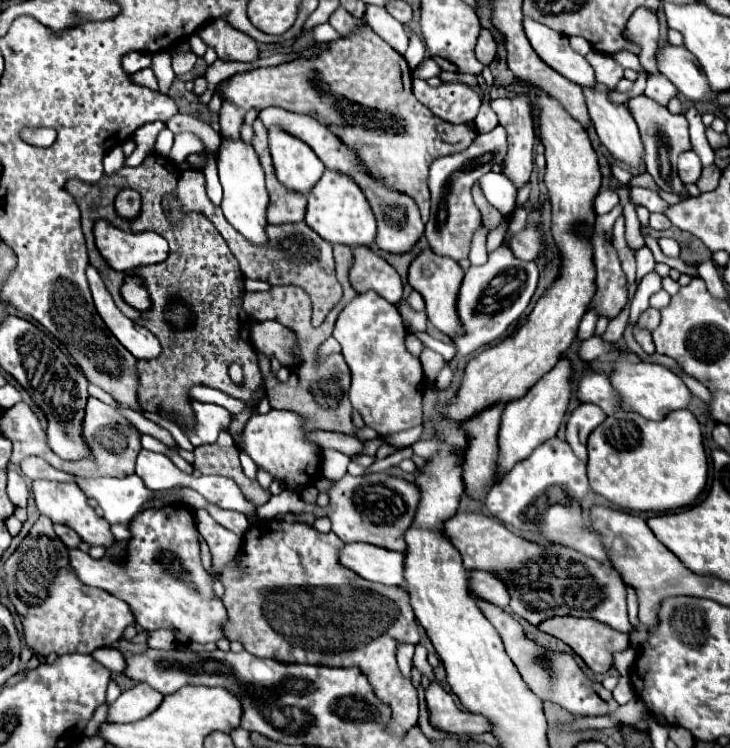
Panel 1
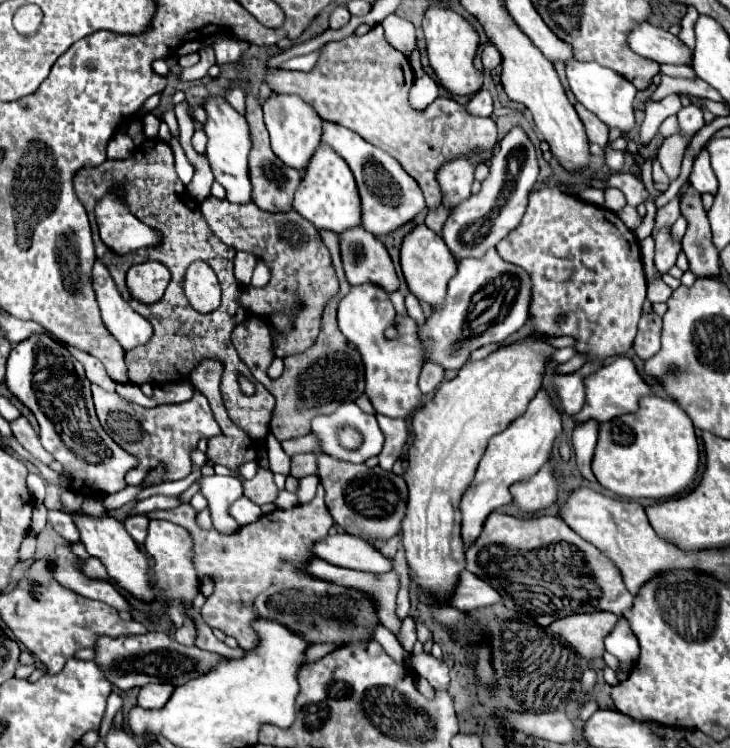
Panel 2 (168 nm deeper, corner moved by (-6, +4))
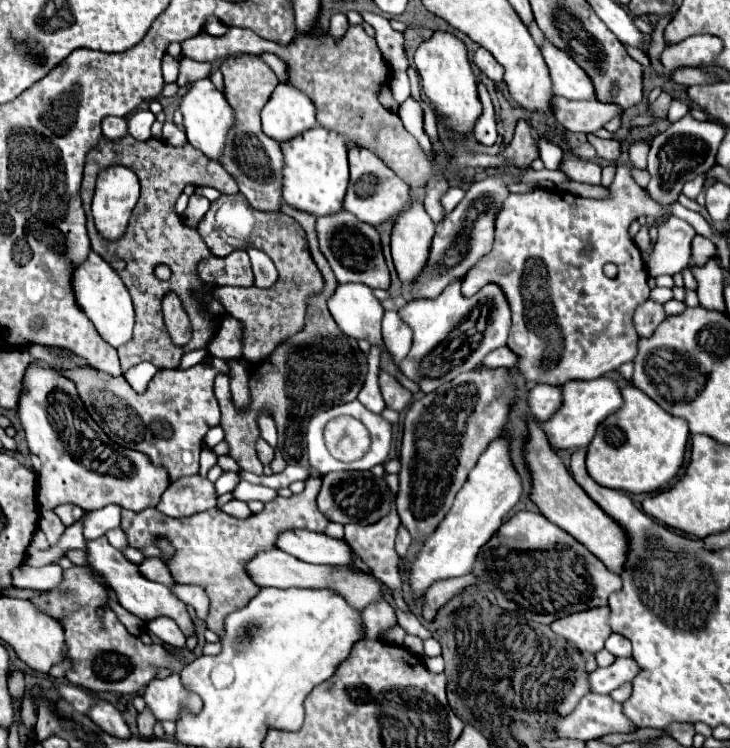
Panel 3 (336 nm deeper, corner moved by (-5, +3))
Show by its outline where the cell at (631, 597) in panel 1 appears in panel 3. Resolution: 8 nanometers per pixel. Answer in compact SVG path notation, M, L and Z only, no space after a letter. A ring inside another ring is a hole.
M610 634L606 640L606 650L618 658L630 658L632 656L632 646L630 640L624 638L622 634Z

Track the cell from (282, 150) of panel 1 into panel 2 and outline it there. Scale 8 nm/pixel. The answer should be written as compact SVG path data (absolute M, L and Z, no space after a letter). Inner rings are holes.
M271 95L263 103L263 113L275 155L289 167L303 171L321 141L321 117L297 95Z

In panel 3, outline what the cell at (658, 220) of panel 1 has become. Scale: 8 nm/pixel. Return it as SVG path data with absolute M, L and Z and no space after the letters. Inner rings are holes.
M681 194L678 198L678 202L680 204L682 204L684 207L690 209L690 210L694 210L696 212L700 212L700 214L702 214L702 216L704 216L704 218L708 218L708 222L712 222L712 220L710 220L710 215L708 214L706 208L700 206L697 201L694 200L690 200L688 197L686 197L684 194Z

